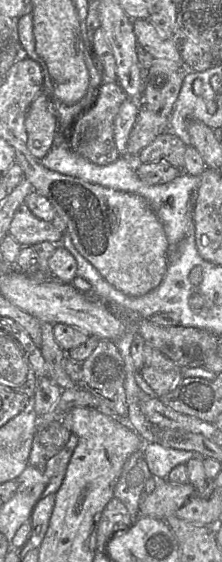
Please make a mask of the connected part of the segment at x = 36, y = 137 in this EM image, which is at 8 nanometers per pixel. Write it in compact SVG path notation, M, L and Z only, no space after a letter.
M41 91L31 103L25 118L27 147L37 159L44 158L53 146L56 121L48 107L48 96Z

